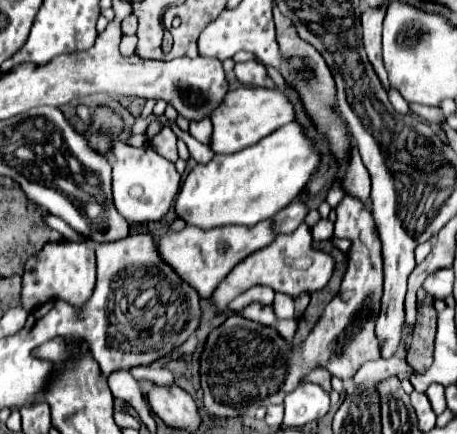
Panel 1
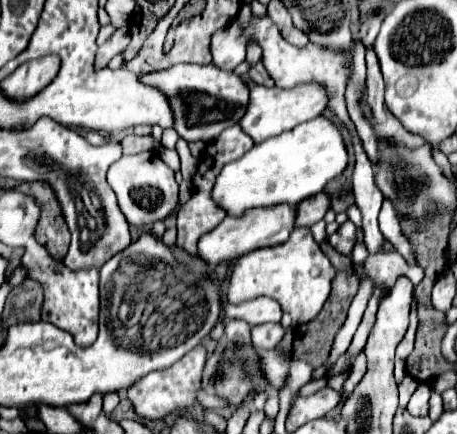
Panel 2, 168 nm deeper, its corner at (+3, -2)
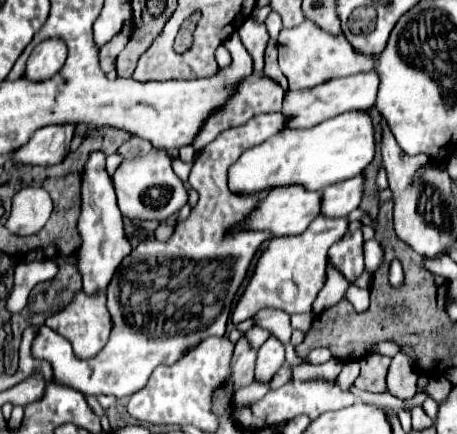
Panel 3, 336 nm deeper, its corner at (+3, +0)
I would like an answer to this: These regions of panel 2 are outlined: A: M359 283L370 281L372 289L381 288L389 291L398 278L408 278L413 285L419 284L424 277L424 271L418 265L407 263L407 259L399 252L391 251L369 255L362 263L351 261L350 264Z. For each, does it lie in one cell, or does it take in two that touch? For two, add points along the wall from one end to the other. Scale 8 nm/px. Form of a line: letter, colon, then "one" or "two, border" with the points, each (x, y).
A: one

